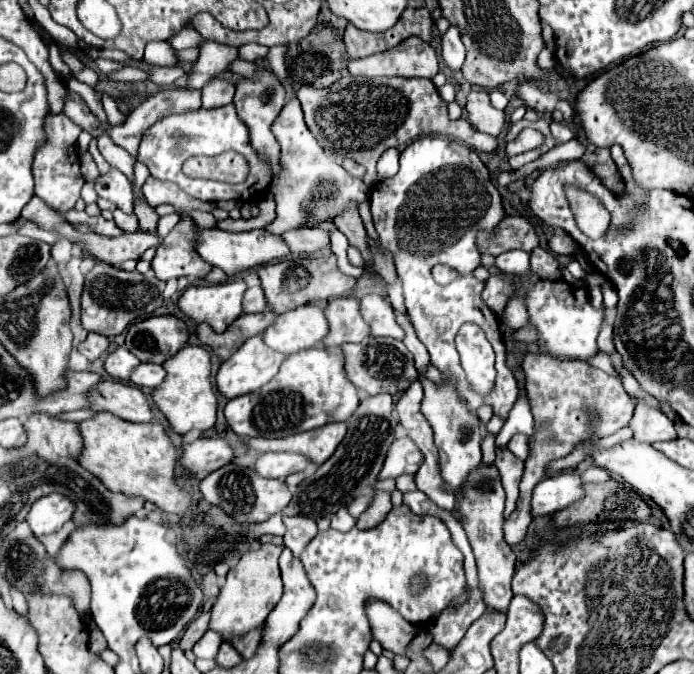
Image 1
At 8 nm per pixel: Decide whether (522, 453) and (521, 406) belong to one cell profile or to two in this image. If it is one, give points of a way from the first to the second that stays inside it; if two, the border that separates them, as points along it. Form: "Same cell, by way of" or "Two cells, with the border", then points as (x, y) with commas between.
Two cells, with the border (507, 447), (507, 444), (510, 442), (510, 439), (513, 439), (514, 435), (517, 434), (524, 434), (527, 437), (530, 446)

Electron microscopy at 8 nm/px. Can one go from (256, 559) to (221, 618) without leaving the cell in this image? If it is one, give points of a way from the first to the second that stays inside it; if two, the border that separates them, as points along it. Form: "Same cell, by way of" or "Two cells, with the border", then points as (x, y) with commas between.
Same cell, by way of (250, 592)

